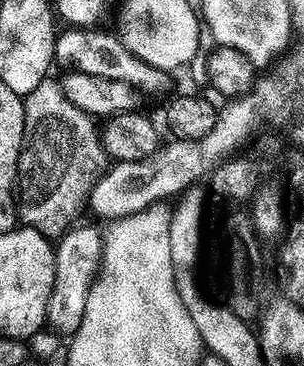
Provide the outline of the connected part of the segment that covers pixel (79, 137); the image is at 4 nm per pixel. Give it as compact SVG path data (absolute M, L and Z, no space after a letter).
M43 80L24 97L24 134L18 155L16 199L17 219L25 227L35 228L47 238L58 238L77 221L74 219L78 211L87 205L87 197L94 184L107 172L108 155L95 117L74 106L62 93L61 83L54 81L53 84L52 80Z

